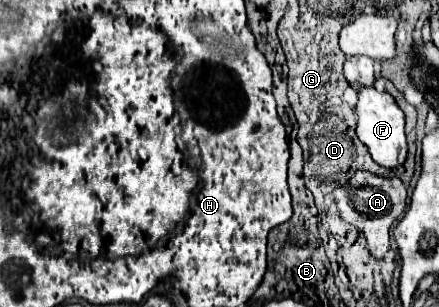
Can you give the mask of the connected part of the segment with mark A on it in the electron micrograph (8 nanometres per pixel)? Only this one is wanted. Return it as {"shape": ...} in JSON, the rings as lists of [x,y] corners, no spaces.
{"shape":[[[355,172],[347,186],[339,186],[333,194],[343,220],[357,226],[365,234],[367,246],[375,258],[383,258],[389,250],[389,228],[395,220],[403,216],[407,206],[407,190],[403,182],[399,178],[385,180],[371,172]]]}

